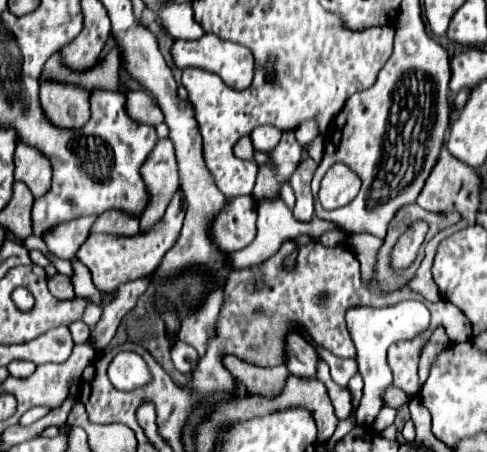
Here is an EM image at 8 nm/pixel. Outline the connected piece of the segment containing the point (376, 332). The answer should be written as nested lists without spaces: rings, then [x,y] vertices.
[[[405,300],[405,302],[399,302],[395,306],[385,306],[385,310],[377,310],[377,308],[371,308],[371,306],[349,308],[347,314],[345,314],[345,320],[347,320],[347,328],[349,328],[351,340],[355,344],[355,350],[357,350],[355,362],[357,362],[359,374],[365,380],[363,398],[361,398],[359,408],[355,412],[355,420],[361,426],[371,426],[375,416],[377,416],[377,412],[383,408],[381,394],[393,380],[391,370],[389,370],[389,366],[385,362],[387,348],[397,340],[407,340],[407,338],[413,338],[419,332],[427,330],[427,326],[429,326],[429,310],[421,302]]]

